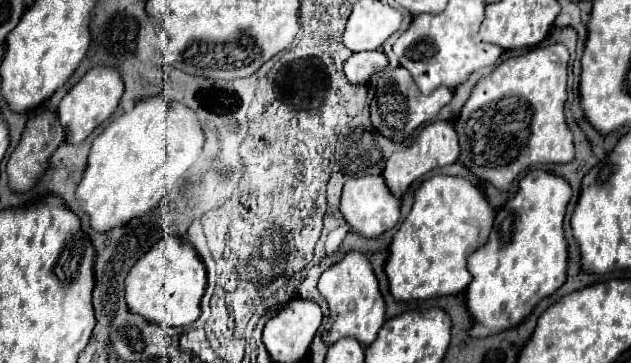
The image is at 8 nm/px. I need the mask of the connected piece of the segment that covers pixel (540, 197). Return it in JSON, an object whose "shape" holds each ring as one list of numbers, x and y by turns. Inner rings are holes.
{"shape":[[530,171,518,193,496,213,488,243,468,259,472,281,466,289,466,307,472,317,468,335,488,337,520,325,540,299,552,295,566,281,568,245,562,221,572,197,570,185,548,171]]}

